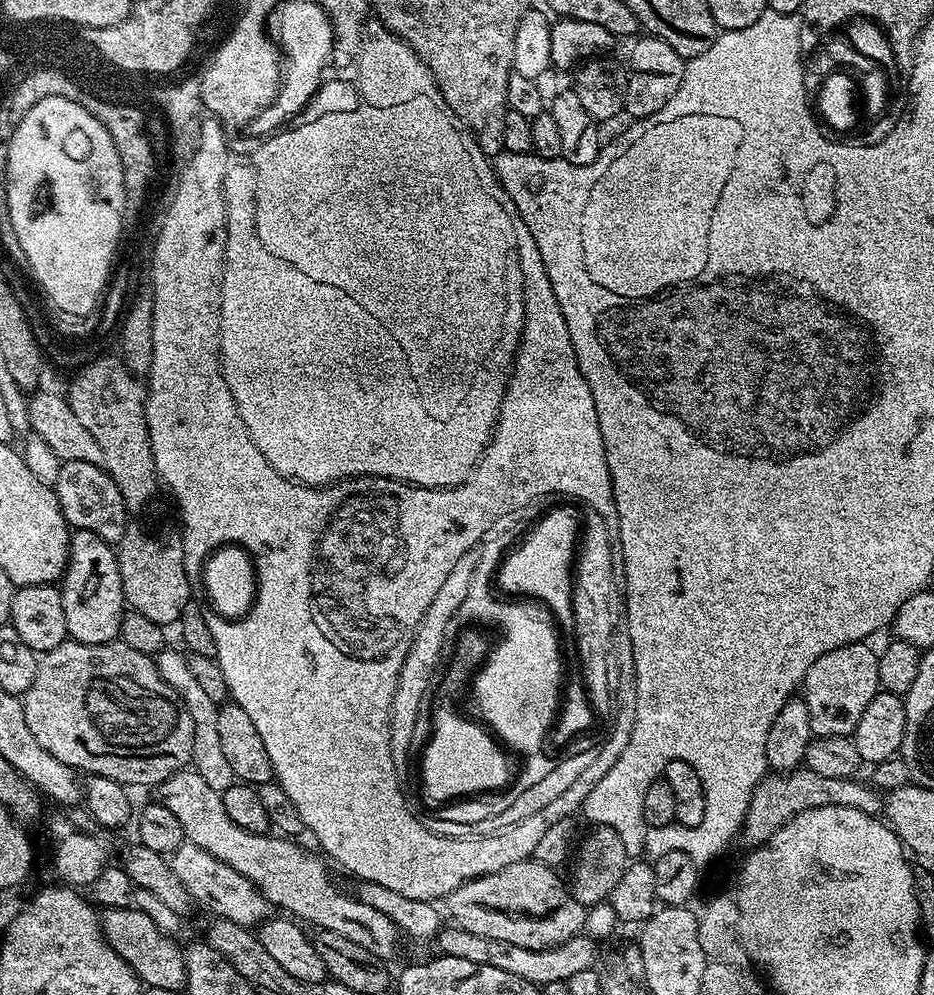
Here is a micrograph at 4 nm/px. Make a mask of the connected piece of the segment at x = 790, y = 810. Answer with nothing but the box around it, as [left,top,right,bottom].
[742,766,882,846]

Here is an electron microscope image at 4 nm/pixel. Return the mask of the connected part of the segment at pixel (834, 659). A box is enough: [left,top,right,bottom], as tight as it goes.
[802,642,881,736]

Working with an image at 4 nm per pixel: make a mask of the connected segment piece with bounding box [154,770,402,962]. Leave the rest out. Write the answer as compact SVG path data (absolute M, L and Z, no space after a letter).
M195 770L175 772L173 776L166 778L166 782L155 785L155 792L155 799L158 803L166 806L166 810L171 810L174 813L174 818L178 818L187 843L202 846L202 850L206 850L206 854L214 854L214 858L226 862L226 866L234 866L234 870L238 870L238 874L245 876L259 892L267 897L270 904L277 909L285 908L288 911L285 913L289 917L295 918L305 925L313 924L313 929L316 930L325 928L334 934L342 934L342 938L350 938L350 942L358 942L358 946L366 946L366 950L370 950L370 954L374 954L386 962L391 961L391 956L399 950L402 933L399 928L394 926L394 922L390 922L390 918L386 918L386 914L382 914L382 910L374 910L374 906L366 906L366 902L359 900L351 891L343 892L332 881L327 866L314 853L307 852L302 845L296 844L300 842L295 839L285 838L279 834L263 836L250 834L235 825L234 822L230 822L230 818L226 815L226 806L222 806L221 792L213 790L203 780L202 774L198 774Z

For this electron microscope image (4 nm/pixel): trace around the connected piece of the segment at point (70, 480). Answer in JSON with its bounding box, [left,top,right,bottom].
[54,461,130,546]

